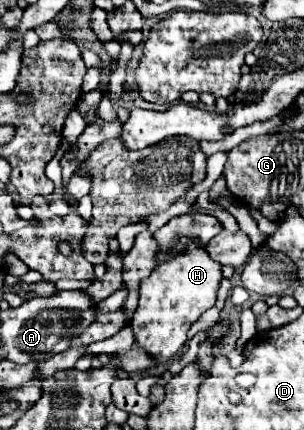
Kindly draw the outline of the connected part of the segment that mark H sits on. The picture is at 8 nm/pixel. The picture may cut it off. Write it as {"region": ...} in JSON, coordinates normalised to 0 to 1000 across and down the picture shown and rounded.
{"region":[[[645,553],[625,558],[605,586],[520,614],[513,633],[467,651],[454,716],[434,735],[434,767],[447,795],[487,814],[513,847],[553,842],[618,791],[625,758],[711,707],[717,670],[730,651],[730,614],[704,609],[678,572]]]}

